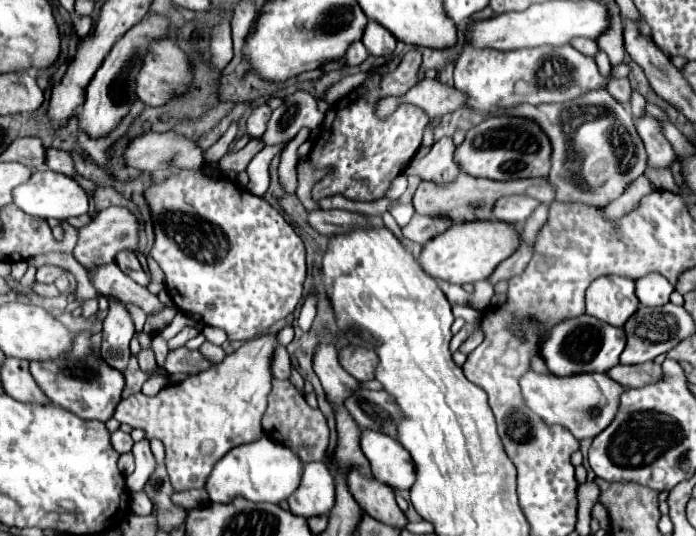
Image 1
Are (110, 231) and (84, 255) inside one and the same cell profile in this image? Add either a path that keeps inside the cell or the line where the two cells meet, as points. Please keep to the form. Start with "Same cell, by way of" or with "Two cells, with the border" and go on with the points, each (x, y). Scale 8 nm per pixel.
Same cell, by way of (95, 243)

